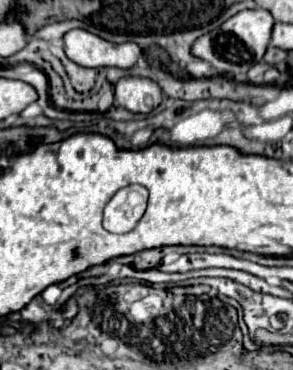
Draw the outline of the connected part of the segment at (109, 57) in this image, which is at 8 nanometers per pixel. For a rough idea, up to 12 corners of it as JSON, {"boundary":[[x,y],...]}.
{"boundary":[[83,29],[63,41],[83,67],[131,69],[137,43],[109,43]]}

